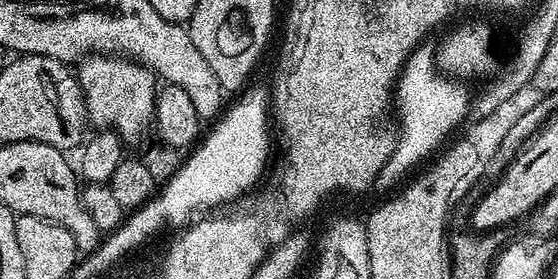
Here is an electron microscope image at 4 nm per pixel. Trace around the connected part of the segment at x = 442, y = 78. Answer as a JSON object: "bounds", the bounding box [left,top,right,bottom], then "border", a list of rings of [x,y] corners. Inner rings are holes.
{"bounds":[374,41,471,195],"border":[[[425,41],[411,53],[403,65],[393,94],[393,107],[399,121],[396,144],[393,155],[381,167],[374,180],[374,192],[379,191],[382,195],[392,192],[400,184],[401,177],[406,178],[415,165],[423,160],[426,162],[449,139],[447,137],[455,127],[466,120],[471,93],[460,83],[460,80],[440,71],[435,43],[433,45],[430,41]]]}

